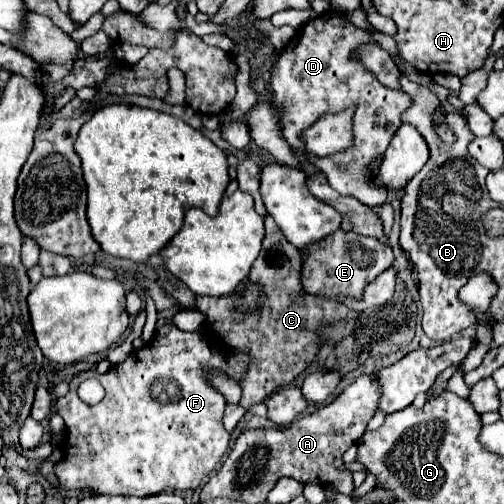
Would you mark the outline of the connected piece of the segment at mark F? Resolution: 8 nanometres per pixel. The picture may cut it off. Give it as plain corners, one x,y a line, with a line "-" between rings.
164,324
144,348
130,352
124,362
112,366
106,374
96,374
98,382
106,390
100,404
88,406
76,394
80,382
92,378
92,370
74,376
70,380
70,392
54,404
56,412
66,422
62,440
64,456
54,464
58,484
64,490
92,490
98,494
122,496
152,496
164,490
198,488
202,478
214,470
230,444
230,432
222,426
226,400
208,384
206,376
210,370
222,370
240,382
246,364
246,354
226,354
212,348
202,332
184,332
174,324

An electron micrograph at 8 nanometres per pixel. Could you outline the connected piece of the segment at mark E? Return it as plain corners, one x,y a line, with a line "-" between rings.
338,228
330,236
308,244
302,250
302,270
300,280
308,294
326,296
336,302
344,302
346,298
362,298
362,290
372,282
382,270
392,266
394,252
390,246
380,246
374,238
364,238
356,232
346,232

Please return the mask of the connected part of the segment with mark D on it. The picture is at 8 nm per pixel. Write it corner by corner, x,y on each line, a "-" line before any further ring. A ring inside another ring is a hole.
338,12
320,14
316,20
300,26
296,30
296,36
282,50
282,56
274,66
276,70
270,76
270,86
276,94
276,102
286,108
284,138
288,140
288,144
296,152
306,154
306,158
326,174
330,186
338,194
352,196
362,204
376,208
388,202
388,192
382,186
370,184
366,176
374,160
384,154
388,142
392,140
392,134
398,130
400,114
410,106
410,98
400,90
390,90
382,86
376,78
372,78
372,74
368,74
368,70
364,70
364,66
360,66
360,62
350,58
356,46
370,40
370,34
348,24
-
352,106
356,108
352,116
352,146
324,158
308,154
304,148
302,132
310,128
320,116
336,114

